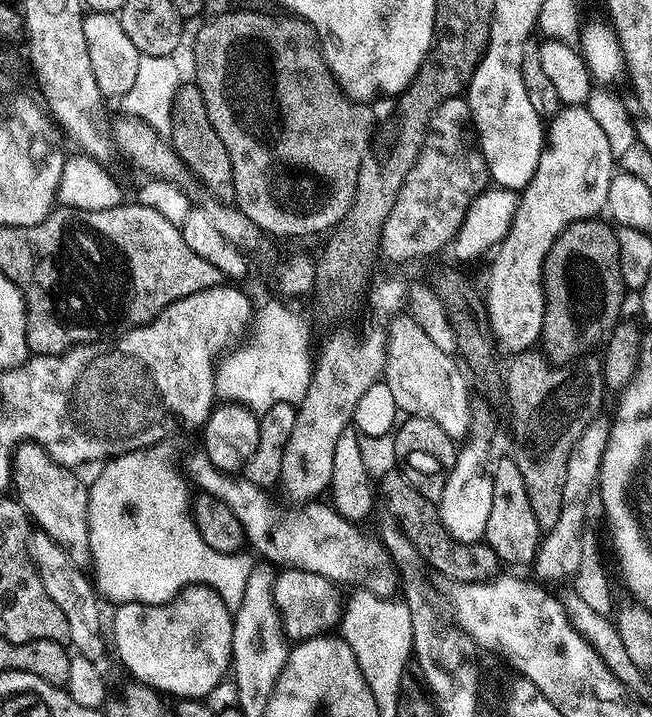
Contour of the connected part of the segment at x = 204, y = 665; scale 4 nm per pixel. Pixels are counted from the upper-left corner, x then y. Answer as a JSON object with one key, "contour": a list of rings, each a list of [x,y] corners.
{"contour":[[[188,585],[172,600],[168,600],[162,604],[144,604],[144,603],[126,603],[115,607],[115,614],[112,620],[112,632],[110,628],[110,636],[114,638],[116,650],[123,664],[130,670],[131,676],[135,681],[146,684],[149,688],[168,695],[176,696],[177,699],[207,699],[208,694],[214,691],[218,684],[227,677],[231,667],[232,648],[233,648],[233,626],[231,611],[227,610],[217,589],[212,589],[208,585]]]}

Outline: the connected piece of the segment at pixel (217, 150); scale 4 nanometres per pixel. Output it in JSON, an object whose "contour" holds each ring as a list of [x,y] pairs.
{"contour":[[[195,82],[181,83],[179,90],[174,94],[170,143],[189,171],[194,176],[197,175],[216,195],[228,197],[233,195],[230,154],[226,154],[222,138],[218,138],[218,130],[214,130],[210,114],[206,114],[202,90]]]}

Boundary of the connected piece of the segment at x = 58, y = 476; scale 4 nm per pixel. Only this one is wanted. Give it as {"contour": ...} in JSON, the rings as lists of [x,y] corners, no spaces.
{"contour":[[[21,442],[16,445],[11,462],[12,472],[10,476],[12,480],[16,479],[17,493],[15,492],[15,495],[31,521],[39,528],[39,531],[50,534],[50,538],[54,538],[54,542],[62,545],[68,551],[68,557],[79,568],[87,569],[92,563],[92,551],[88,545],[88,488],[86,484],[83,484],[76,477],[77,473],[73,469],[59,464],[42,445],[37,443]]]}

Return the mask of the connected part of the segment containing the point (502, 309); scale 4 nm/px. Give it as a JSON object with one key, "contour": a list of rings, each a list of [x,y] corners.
{"contour":[[[564,106],[551,117],[546,128],[546,139],[533,178],[519,193],[517,210],[509,232],[495,249],[492,269],[488,272],[488,321],[496,343],[508,354],[531,349],[540,339],[544,308],[544,259],[555,240],[568,224],[576,220],[599,217],[608,208],[607,194],[614,175],[614,155],[602,126],[584,106]]]}

